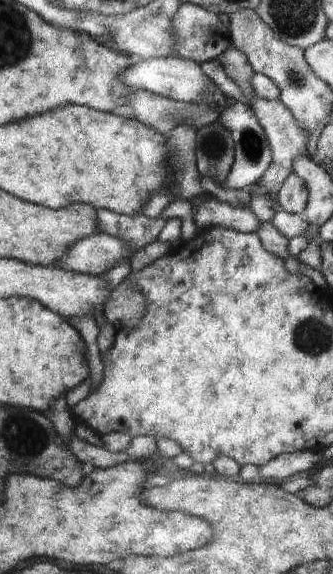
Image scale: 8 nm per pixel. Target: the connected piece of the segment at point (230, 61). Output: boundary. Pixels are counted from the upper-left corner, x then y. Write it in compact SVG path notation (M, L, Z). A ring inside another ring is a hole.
M230 43L229 48L218 57L218 61L223 65L228 77L234 80L243 91L244 103L251 107L251 101L258 97L250 87L251 75L254 71L248 63L246 55Z

